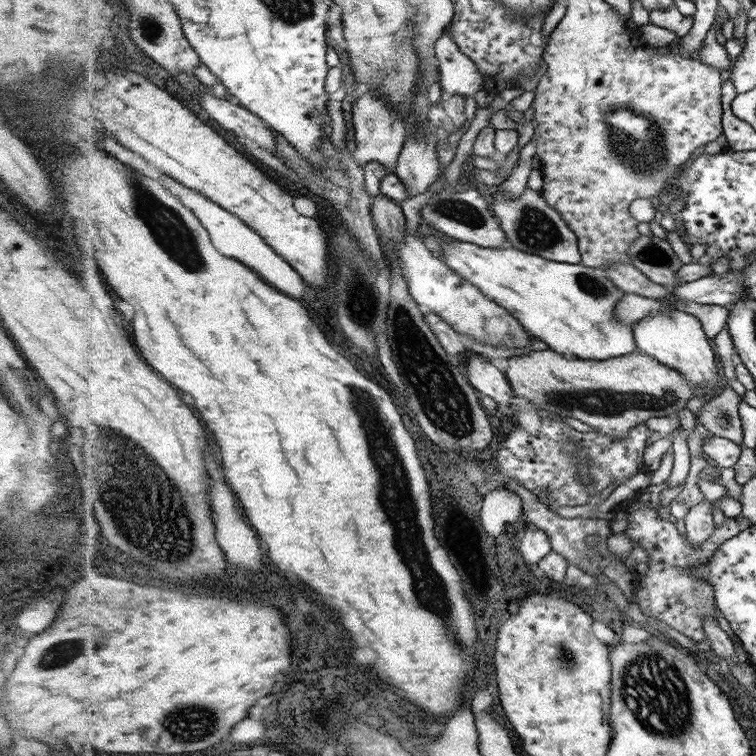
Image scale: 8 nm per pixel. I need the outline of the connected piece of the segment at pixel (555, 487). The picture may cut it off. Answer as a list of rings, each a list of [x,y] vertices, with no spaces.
[[[544,418],[536,434],[526,432],[516,424],[515,428],[506,436],[506,440],[502,442],[502,448],[498,450],[496,458],[500,464],[500,472],[506,478],[518,479],[520,486],[530,490],[541,503],[548,507],[582,506],[590,500],[590,496],[600,495],[609,484],[615,484],[618,487],[626,480],[630,480],[632,476],[636,476],[639,471],[649,471],[649,468],[643,463],[643,452],[647,446],[646,440],[650,437],[650,430],[646,428],[645,423],[637,425],[634,430],[630,431],[628,439],[614,439],[598,431],[579,432],[566,426],[563,421]]]

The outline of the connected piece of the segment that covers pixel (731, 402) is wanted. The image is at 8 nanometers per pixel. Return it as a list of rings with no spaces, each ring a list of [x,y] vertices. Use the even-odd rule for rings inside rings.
[[[733,386],[724,388],[724,391],[700,408],[698,420],[712,435],[742,446],[744,434],[738,412],[740,401],[742,398],[734,392]]]

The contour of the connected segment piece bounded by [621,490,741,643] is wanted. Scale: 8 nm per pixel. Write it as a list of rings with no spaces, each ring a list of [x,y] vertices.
[[[637,491],[630,500],[624,502],[624,511],[629,510],[629,515],[627,527],[621,532],[630,538],[633,548],[643,548],[649,558],[646,574],[640,580],[634,577],[637,604],[644,615],[657,618],[690,640],[701,643],[707,639],[704,618],[714,617],[715,590],[710,583],[699,582],[693,570],[696,566],[707,563],[729,538],[741,531],[741,528],[736,519],[725,516],[721,526],[715,524],[714,532],[703,545],[694,548],[687,535],[681,534],[674,523],[660,518],[660,509],[640,506],[638,498],[644,491]]]

